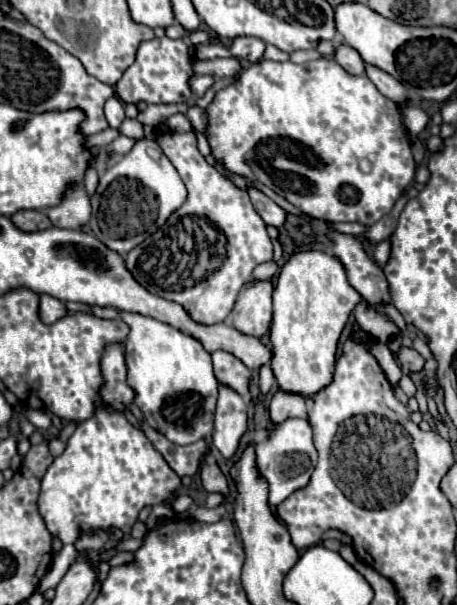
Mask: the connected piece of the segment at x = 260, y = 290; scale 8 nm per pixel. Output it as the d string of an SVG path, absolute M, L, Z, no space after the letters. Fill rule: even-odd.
M248 282L232 310L232 326L248 336L262 338L272 324L272 282Z

